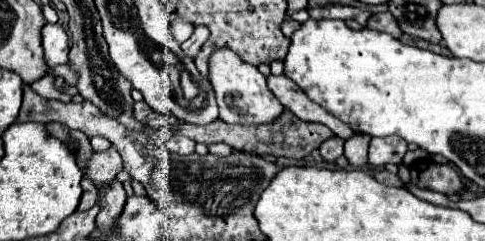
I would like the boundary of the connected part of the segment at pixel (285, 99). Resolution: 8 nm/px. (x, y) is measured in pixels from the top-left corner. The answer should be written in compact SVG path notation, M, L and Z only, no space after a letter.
M269 74L267 76L267 86L269 90L277 96L277 100L289 108L299 120L305 120L305 122L321 122L325 126L329 126L333 130L335 136L347 140L349 136L353 136L355 132L343 124L341 120L337 120L335 116L331 116L329 112L323 112L323 108L315 102L311 102L305 92L295 84L291 82L287 76L275 76L275 74Z

